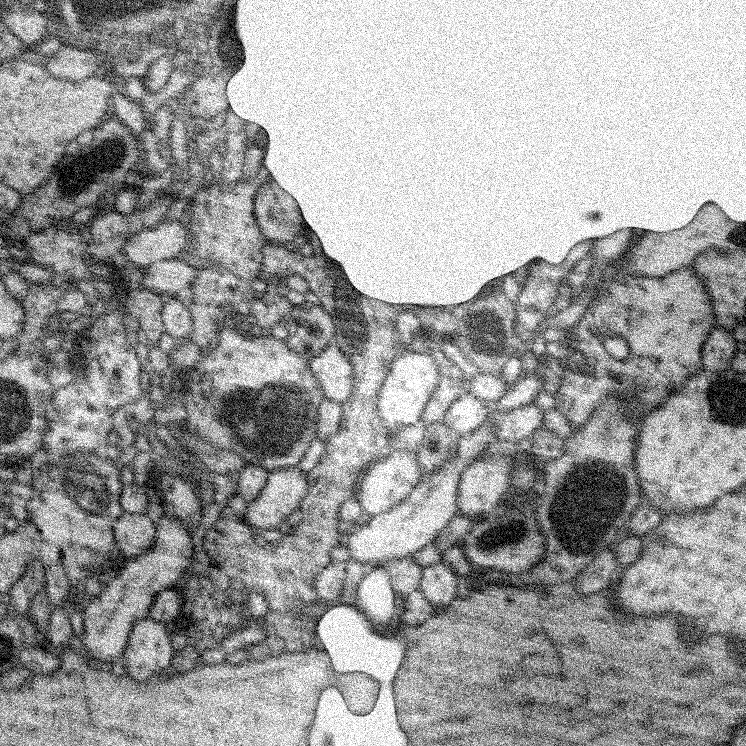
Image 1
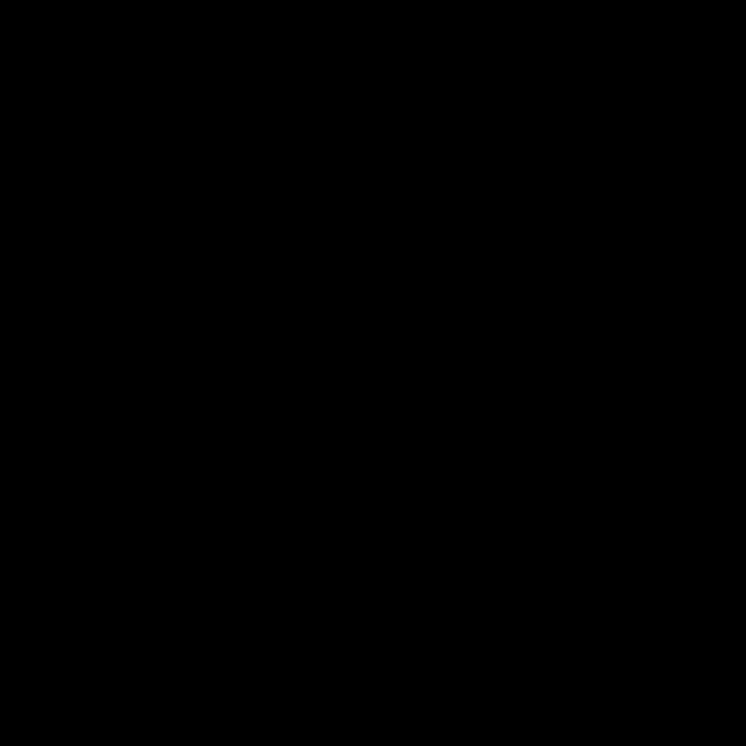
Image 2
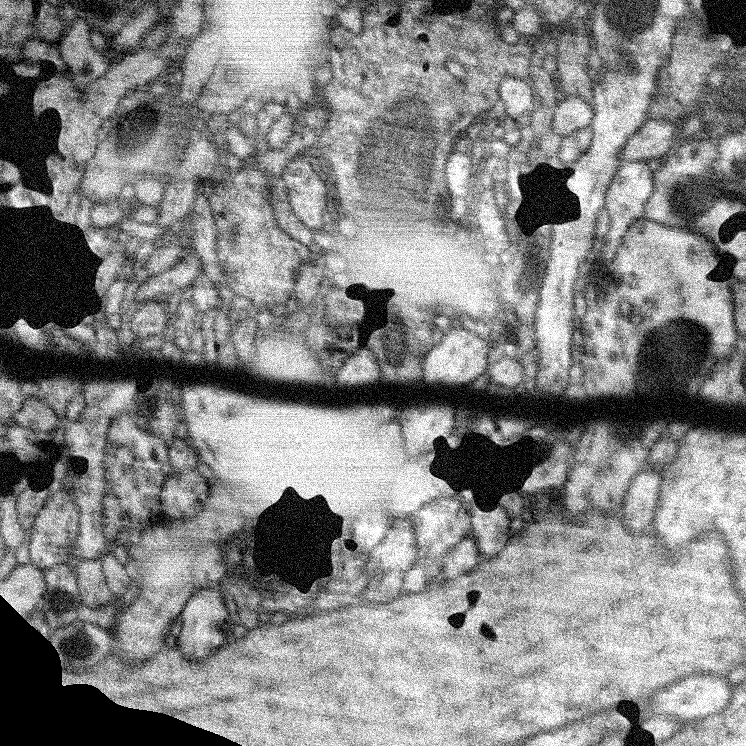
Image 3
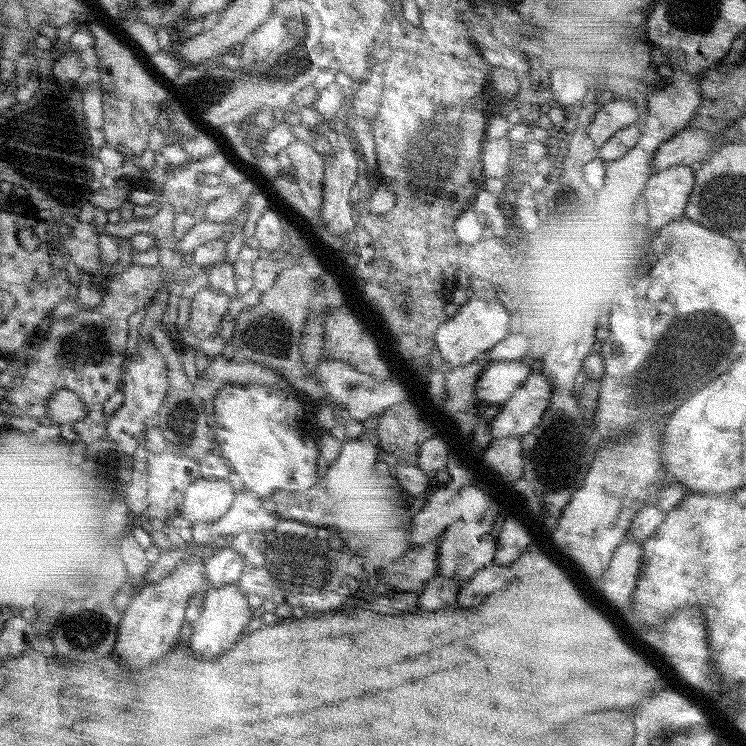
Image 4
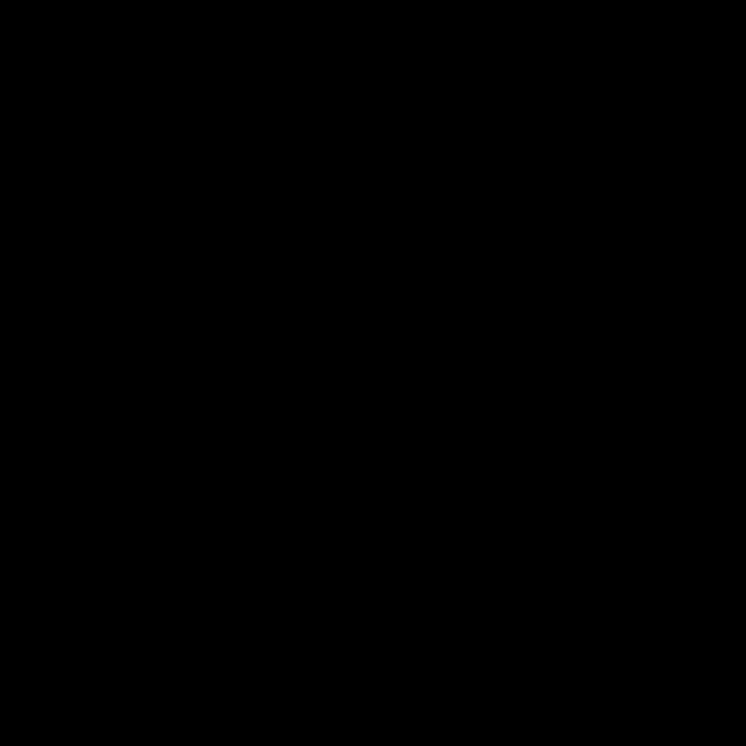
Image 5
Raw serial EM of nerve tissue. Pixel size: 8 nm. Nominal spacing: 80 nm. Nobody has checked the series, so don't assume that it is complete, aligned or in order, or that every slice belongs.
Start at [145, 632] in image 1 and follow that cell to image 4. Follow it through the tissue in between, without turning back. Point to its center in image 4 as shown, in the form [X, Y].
[225, 614]

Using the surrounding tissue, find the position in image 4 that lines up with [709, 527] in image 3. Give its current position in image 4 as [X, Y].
[695, 587]

